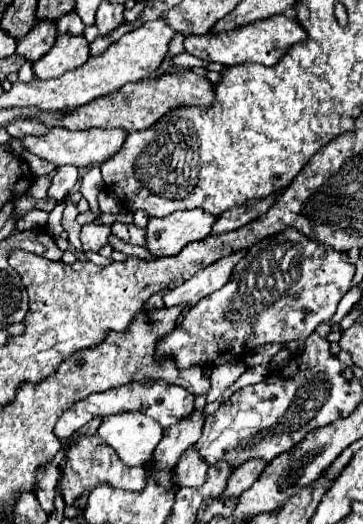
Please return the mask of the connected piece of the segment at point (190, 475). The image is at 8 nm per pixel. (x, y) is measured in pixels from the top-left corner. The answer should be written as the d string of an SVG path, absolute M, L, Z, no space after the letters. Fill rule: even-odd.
M193 446L189 450L185 450L185 456L181 456L181 462L175 466L177 470L177 486L193 486L199 488L205 482L205 474L207 474L209 464L199 458L197 450L193 450Z

